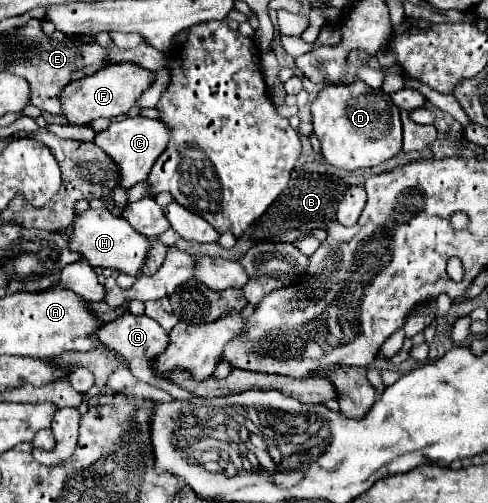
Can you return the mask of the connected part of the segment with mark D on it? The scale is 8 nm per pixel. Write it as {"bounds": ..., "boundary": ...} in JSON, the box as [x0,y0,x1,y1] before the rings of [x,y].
{"bounds":[311,81,401,171],"boundary":[[[363,81],[337,83],[319,91],[311,105],[313,129],[321,143],[321,155],[337,169],[355,171],[381,165],[401,151],[399,107],[383,89],[371,89]]]}

